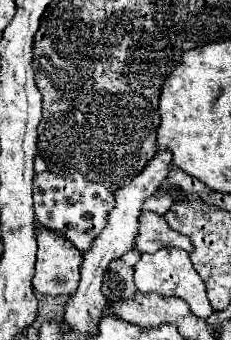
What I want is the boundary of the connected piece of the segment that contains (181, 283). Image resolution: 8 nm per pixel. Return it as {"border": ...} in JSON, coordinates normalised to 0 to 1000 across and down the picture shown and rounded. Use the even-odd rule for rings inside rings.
{"border":[[[701,729],[667,747],[615,747],[597,776],[580,782],[580,835],[589,835],[597,859],[615,859],[615,865],[675,859],[701,871],[771,871],[771,876],[805,882],[805,894],[857,935],[900,935],[918,924],[918,900],[892,876],[883,829],[857,812],[857,800],[840,794],[840,782],[823,771],[823,747],[779,729]]]}

